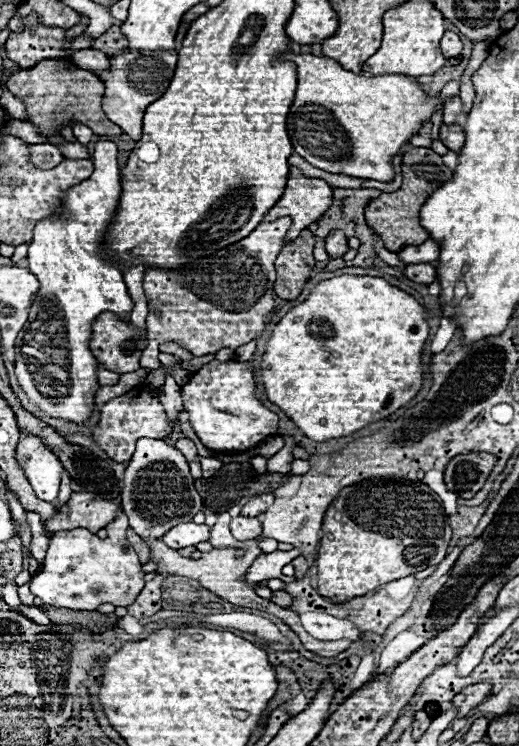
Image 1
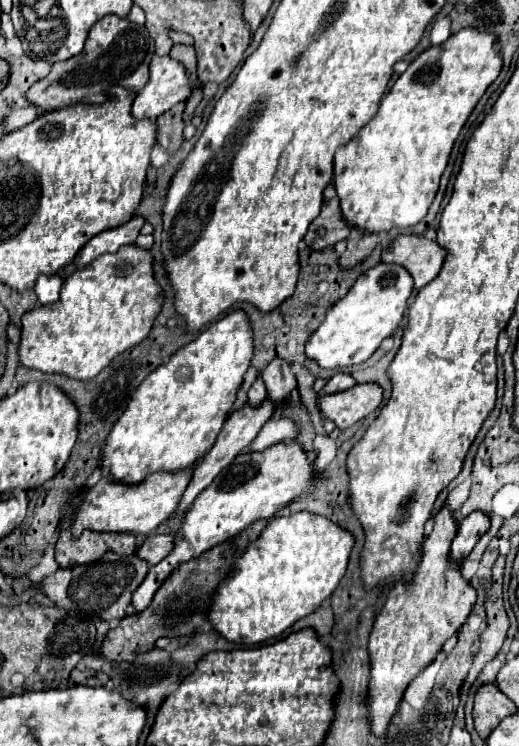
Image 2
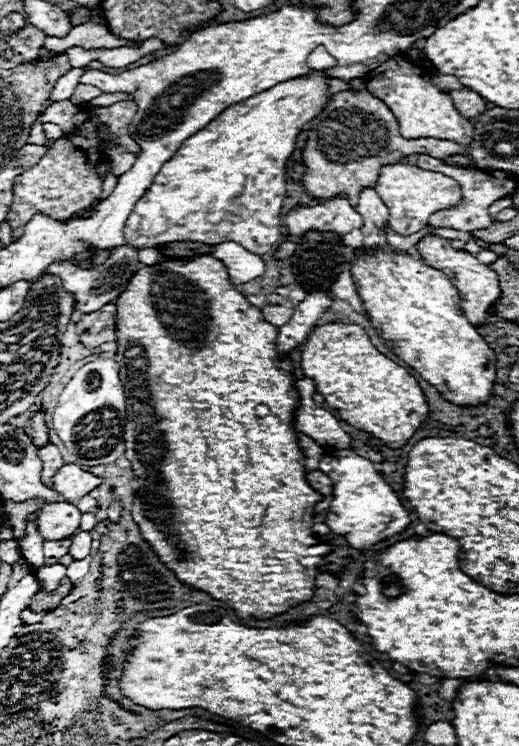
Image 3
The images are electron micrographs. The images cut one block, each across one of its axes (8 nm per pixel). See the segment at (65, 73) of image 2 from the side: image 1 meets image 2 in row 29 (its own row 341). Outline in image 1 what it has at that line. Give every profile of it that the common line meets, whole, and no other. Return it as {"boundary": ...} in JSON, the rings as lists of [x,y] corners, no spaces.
{"boundary":[[[112,312],[100,314],[92,326],[90,348],[98,362],[110,372],[128,374],[138,370],[144,344],[146,334],[134,330],[128,320],[120,320]]]}

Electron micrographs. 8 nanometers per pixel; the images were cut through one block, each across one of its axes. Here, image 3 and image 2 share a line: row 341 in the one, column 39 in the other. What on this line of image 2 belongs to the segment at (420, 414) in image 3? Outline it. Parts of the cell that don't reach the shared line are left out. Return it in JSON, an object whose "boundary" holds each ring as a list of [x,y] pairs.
{"boundary":[[[128,244],[116,254],[104,254],[68,276],[54,304],[24,314],[18,346],[20,364],[50,374],[60,372],[76,380],[94,378],[112,358],[148,336],[162,302],[164,290],[156,282],[150,250]]]}

